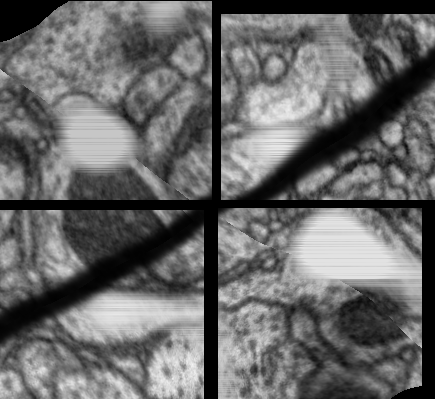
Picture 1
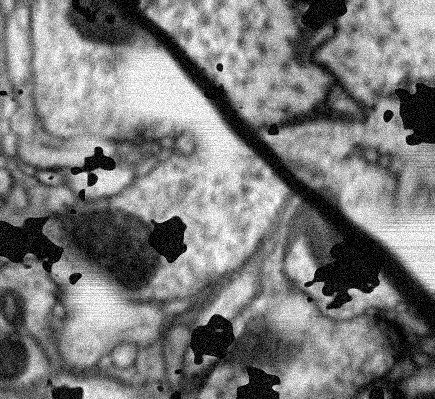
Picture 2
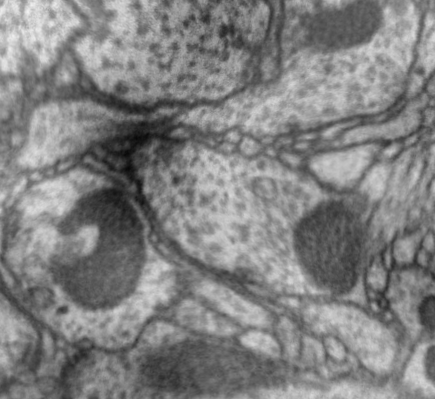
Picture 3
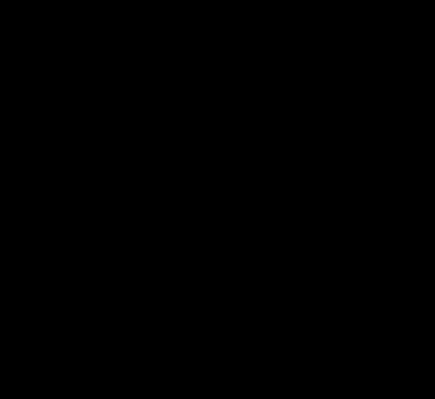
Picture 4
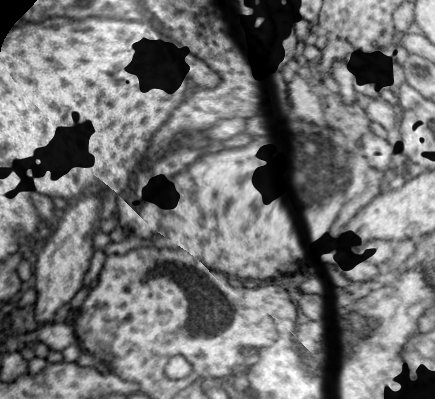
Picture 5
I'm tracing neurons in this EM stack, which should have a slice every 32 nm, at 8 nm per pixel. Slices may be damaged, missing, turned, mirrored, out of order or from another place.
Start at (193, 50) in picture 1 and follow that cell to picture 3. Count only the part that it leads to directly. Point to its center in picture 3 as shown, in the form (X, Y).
(263, 344)

